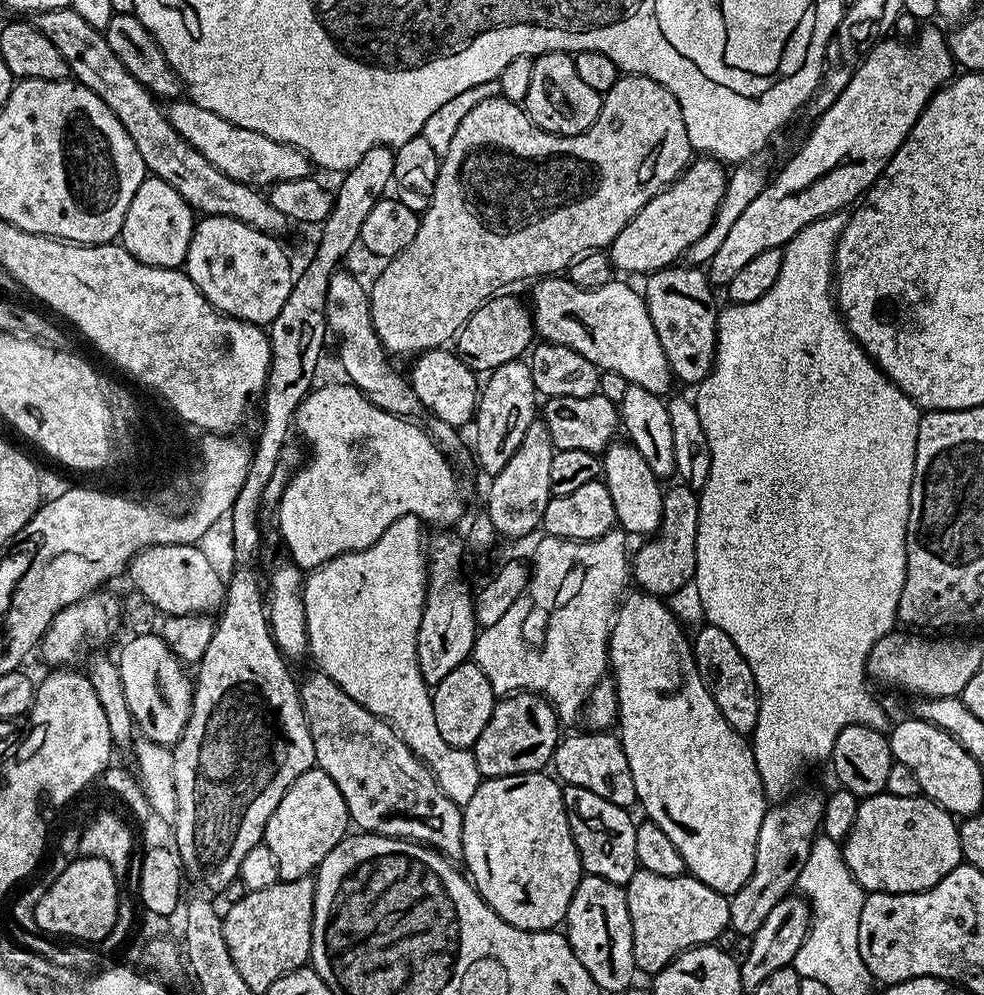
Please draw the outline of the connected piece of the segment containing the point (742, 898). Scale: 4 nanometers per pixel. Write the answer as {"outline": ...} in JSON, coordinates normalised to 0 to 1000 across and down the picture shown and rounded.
{"outline":[[[810,795],[800,804],[782,811],[774,822],[774,834],[770,834],[770,854],[766,858],[766,874],[754,890],[742,902],[742,933],[746,938],[762,943],[778,927],[783,915],[791,911],[809,892],[811,882],[815,878],[815,870],[819,870],[819,862],[823,862],[825,848],[837,827],[838,801],[829,796]]]}

